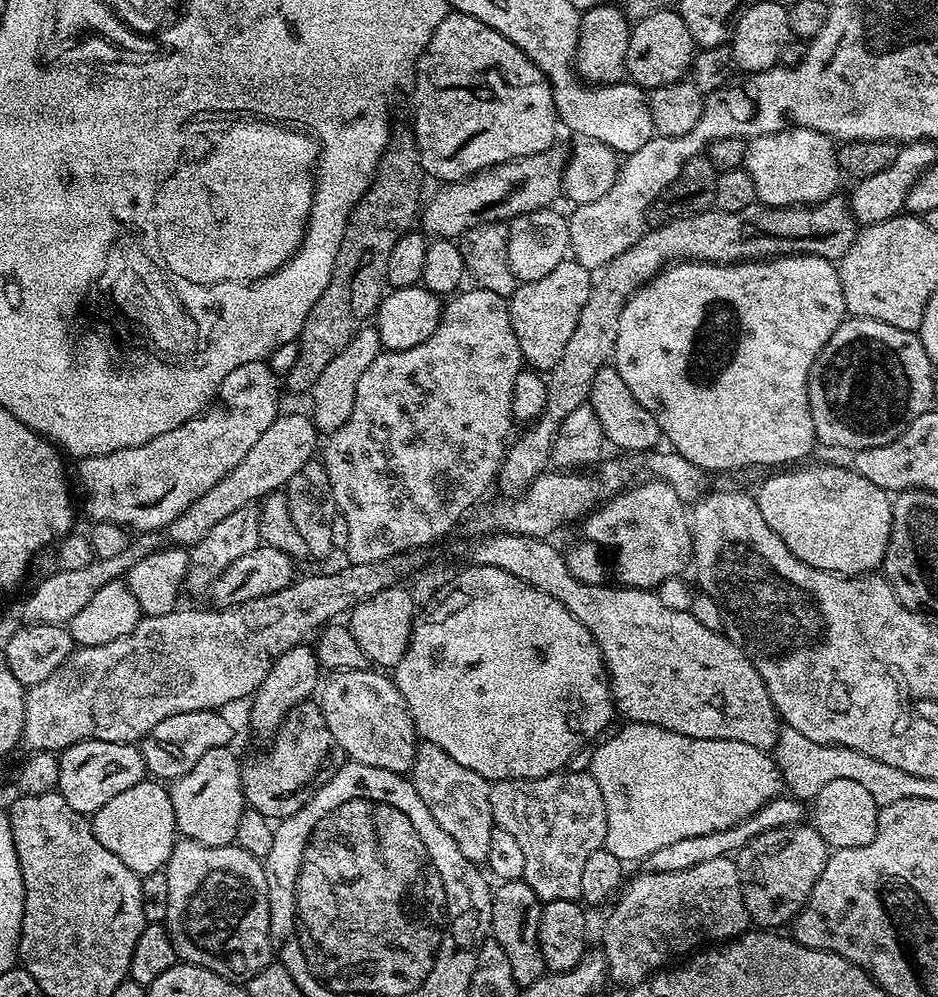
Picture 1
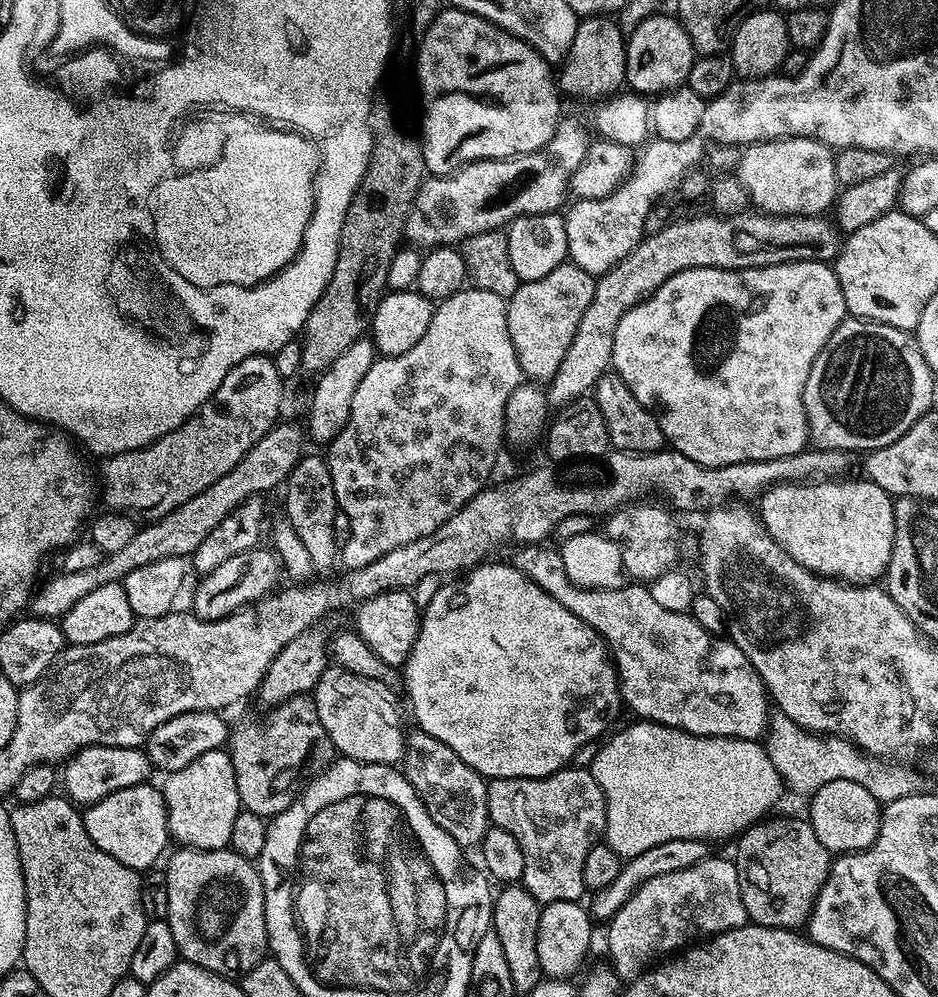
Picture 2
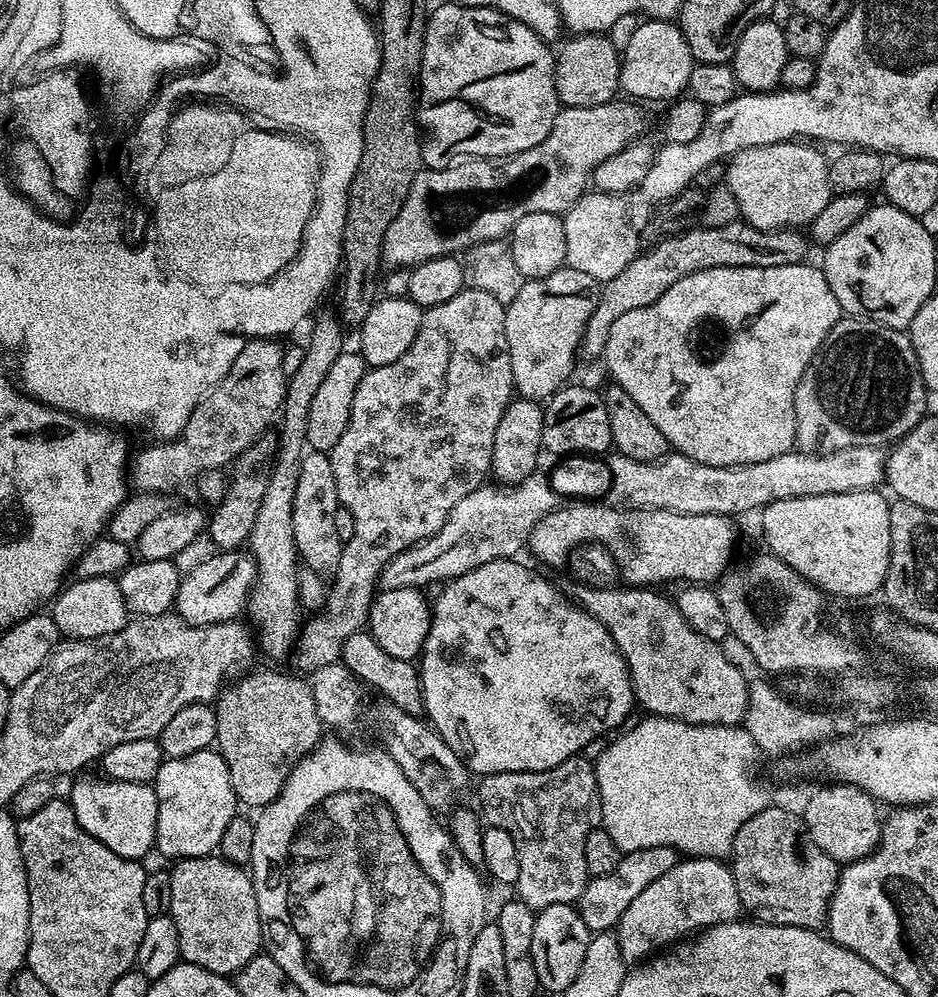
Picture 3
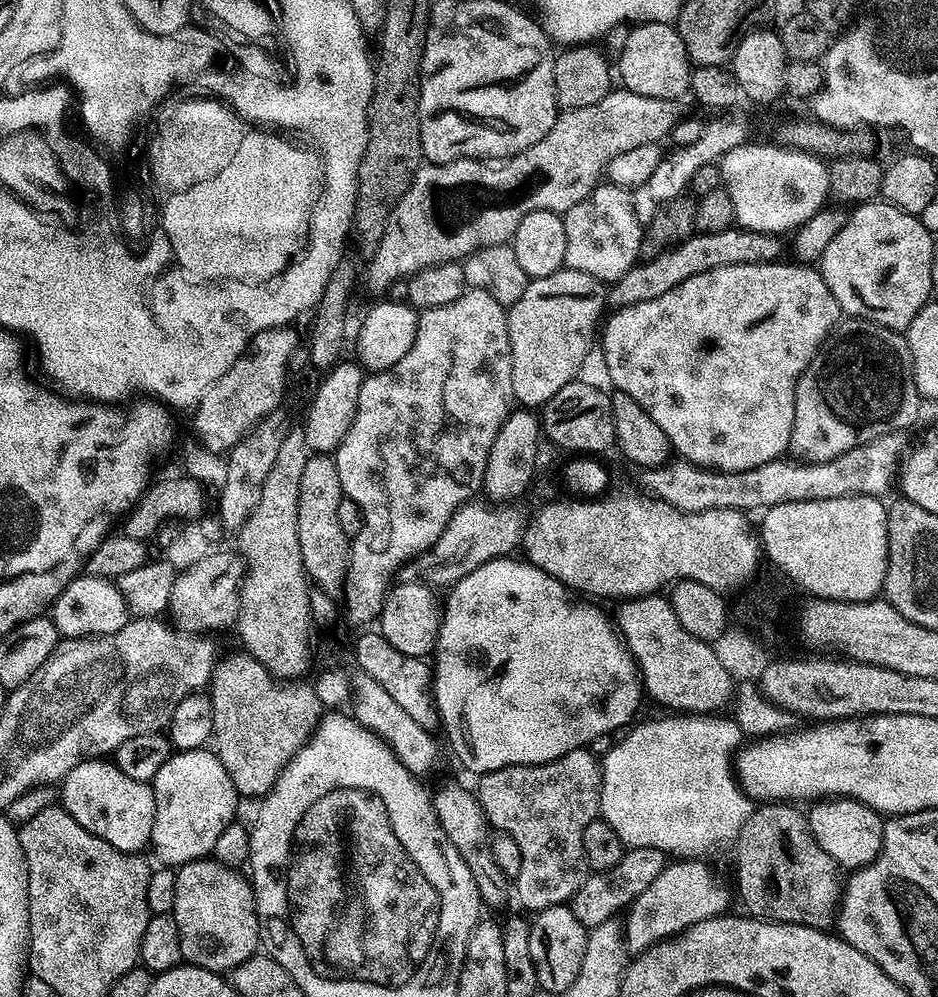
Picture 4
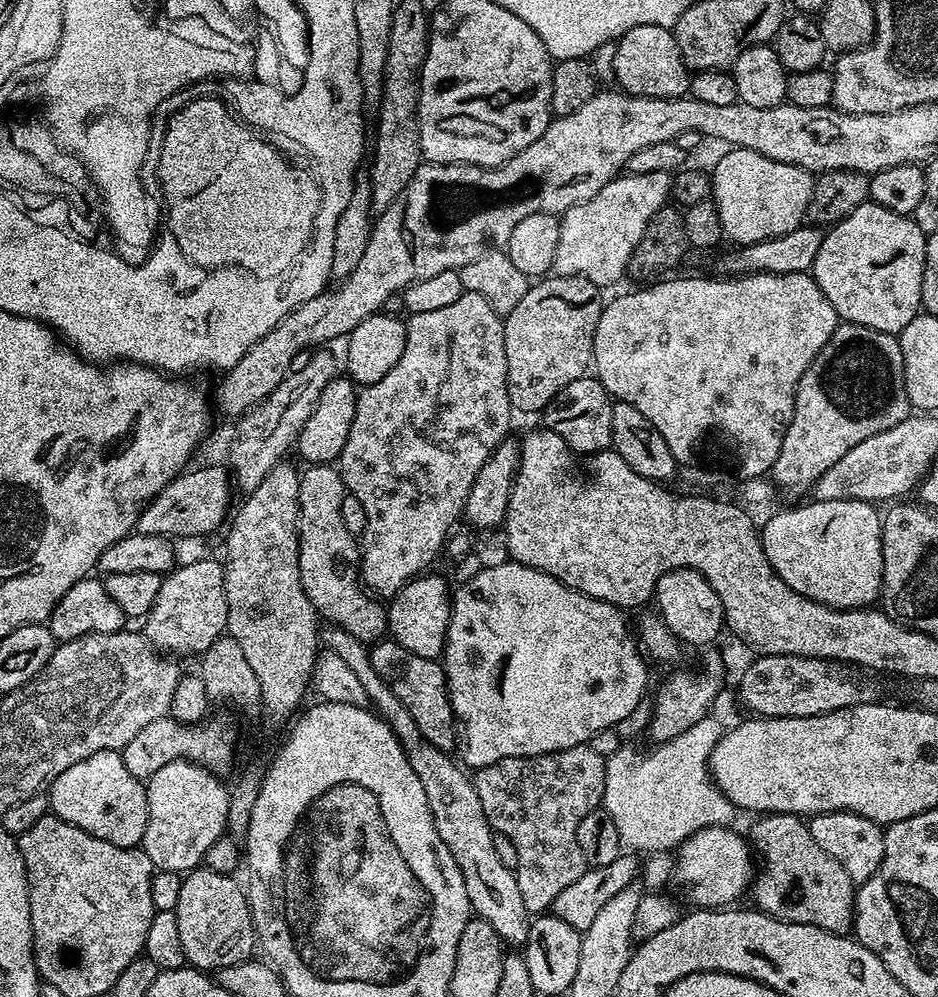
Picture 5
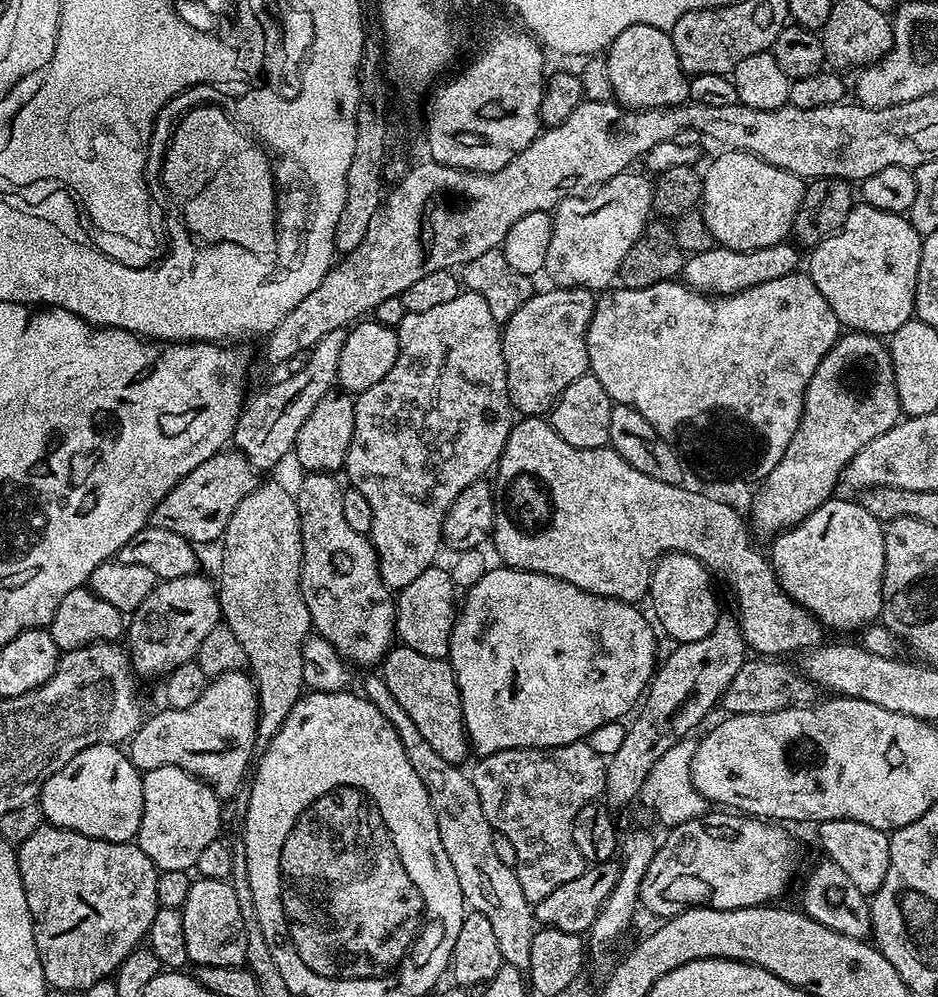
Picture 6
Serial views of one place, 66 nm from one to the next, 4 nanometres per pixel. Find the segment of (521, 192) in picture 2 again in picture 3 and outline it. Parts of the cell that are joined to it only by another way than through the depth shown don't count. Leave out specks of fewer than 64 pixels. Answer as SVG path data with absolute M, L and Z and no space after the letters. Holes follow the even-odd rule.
M617 98L602 106L589 108L561 107L560 113L554 118L550 134L546 134L538 146L520 152L517 156L496 163L488 158L468 158L446 168L424 168L414 178L410 194L406 194L406 202L402 202L402 210L398 210L390 230L386 232L382 248L383 263L392 270L411 269L430 258L456 256L467 252L475 244L505 239L518 218L526 214L567 212L584 195L591 174L599 164L643 137L640 135L644 132L644 112L640 108L643 107L639 103L628 98Z

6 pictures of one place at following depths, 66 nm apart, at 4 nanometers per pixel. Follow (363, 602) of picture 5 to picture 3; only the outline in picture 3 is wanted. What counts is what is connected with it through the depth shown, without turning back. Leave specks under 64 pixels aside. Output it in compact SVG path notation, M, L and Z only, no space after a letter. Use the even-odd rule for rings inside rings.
M305 451L300 463L298 487L294 490L294 542L297 557L303 567L310 572L317 572L327 577L335 573L344 544L340 542L337 527L334 524L335 511L340 508L338 486L334 482L332 458L326 452Z

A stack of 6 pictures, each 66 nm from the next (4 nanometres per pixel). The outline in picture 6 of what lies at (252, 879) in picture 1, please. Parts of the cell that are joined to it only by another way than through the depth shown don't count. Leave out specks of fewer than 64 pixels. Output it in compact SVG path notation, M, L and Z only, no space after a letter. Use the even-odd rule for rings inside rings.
M193 879L190 894L180 909L186 930L186 954L193 965L241 967L246 958L246 934L241 907L228 880Z

